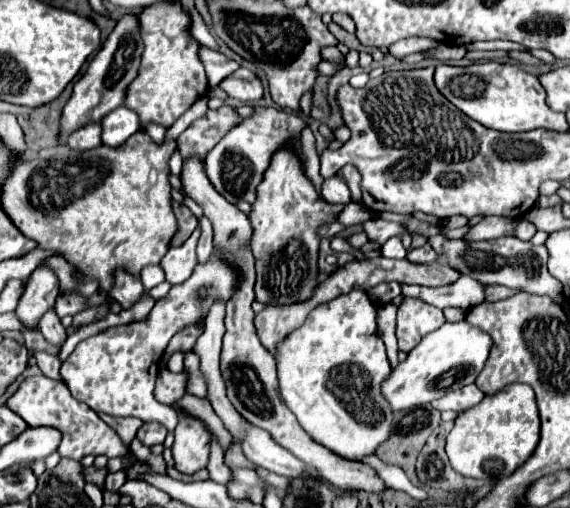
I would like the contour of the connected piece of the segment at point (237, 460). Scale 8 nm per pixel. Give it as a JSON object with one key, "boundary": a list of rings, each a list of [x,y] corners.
{"boundary":[[[237,443],[232,446],[232,450],[230,450],[230,454],[228,454],[228,460],[226,460],[226,462],[236,464],[236,466],[240,464],[240,466],[246,466],[246,468],[256,468],[252,462],[248,462],[248,458],[244,458],[244,452],[242,452],[240,444]]]}

